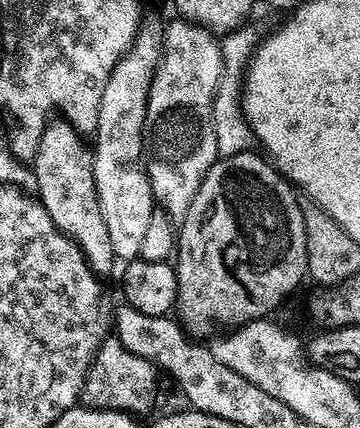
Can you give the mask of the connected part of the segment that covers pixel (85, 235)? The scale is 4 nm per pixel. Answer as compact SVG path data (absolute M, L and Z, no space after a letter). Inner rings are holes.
M64 119L47 125L32 162L38 180L36 196L48 211L48 215L52 215L52 223L56 223L58 230L69 237L86 256L86 261L95 274L103 275L102 273L116 265L116 258L112 251L112 238L108 236L108 227L104 223L104 215L100 215L94 159L91 150L82 141L81 134L75 132Z

